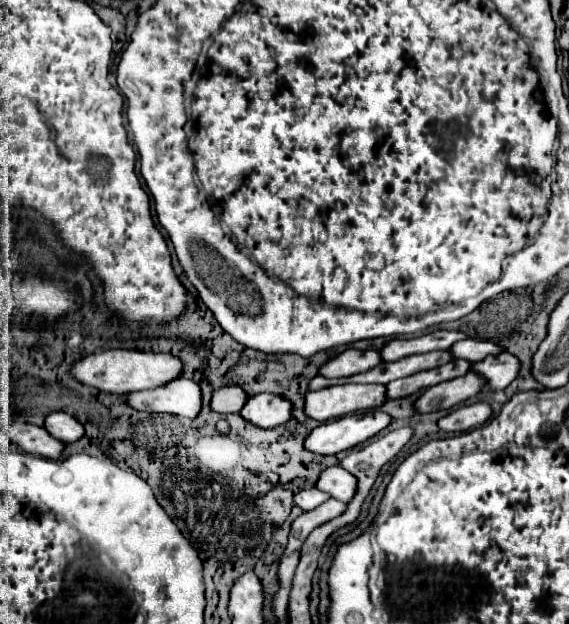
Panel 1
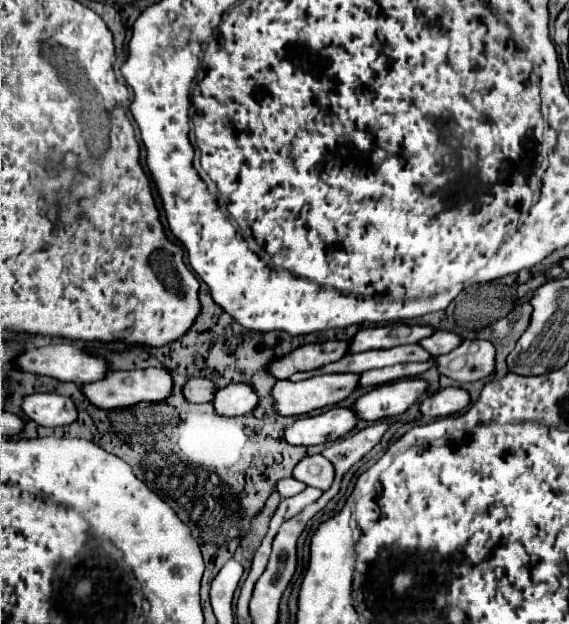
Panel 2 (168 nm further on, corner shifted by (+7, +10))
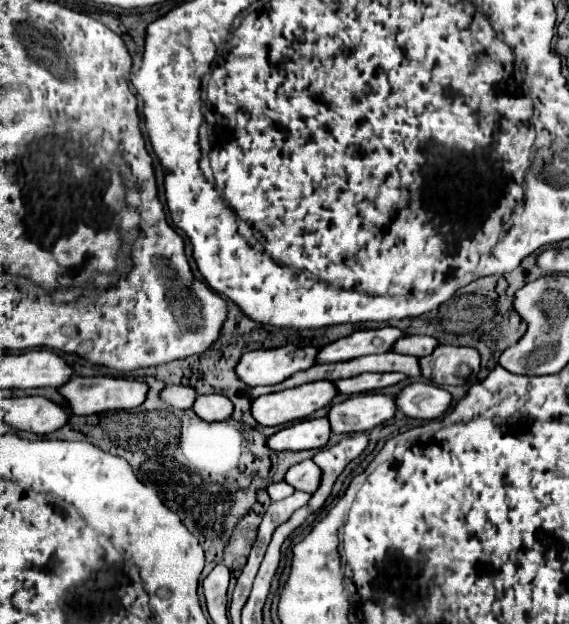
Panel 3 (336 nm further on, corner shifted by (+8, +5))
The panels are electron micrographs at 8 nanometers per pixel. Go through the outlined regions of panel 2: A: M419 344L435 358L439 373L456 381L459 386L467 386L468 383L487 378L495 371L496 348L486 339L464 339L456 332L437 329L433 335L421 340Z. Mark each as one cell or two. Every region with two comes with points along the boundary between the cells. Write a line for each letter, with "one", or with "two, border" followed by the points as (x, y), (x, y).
A: two, border (464, 339), (451, 351), (438, 355), (435, 358)

